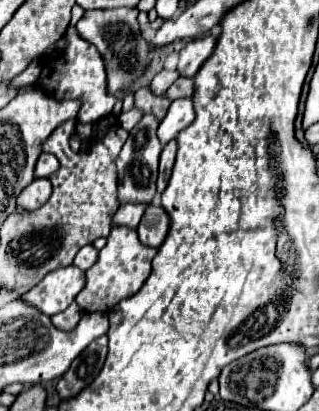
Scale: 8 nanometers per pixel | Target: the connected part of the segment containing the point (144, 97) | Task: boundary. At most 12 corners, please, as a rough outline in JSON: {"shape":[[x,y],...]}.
{"shape":[[149,86],[135,92],[135,106],[145,114],[165,118],[167,96],[153,94]]}

